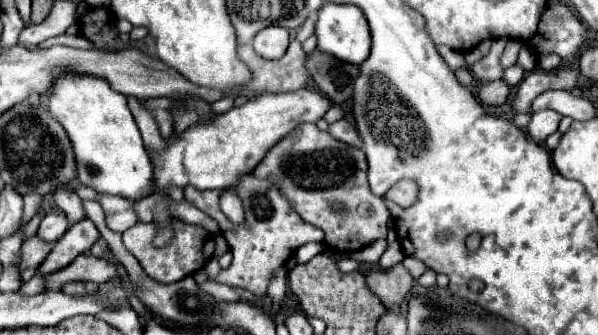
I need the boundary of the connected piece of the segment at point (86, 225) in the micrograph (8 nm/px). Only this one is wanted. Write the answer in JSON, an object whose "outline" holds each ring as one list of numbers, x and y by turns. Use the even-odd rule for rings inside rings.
{"outline":[[82,219,78,223,74,223,64,235,62,239,58,239,52,245,50,255,44,259,42,267,38,267,40,275,50,275,56,273,60,269,64,269,66,265,70,265,80,253,90,251,90,247,100,239,98,229,94,227,94,223,90,219]]}

